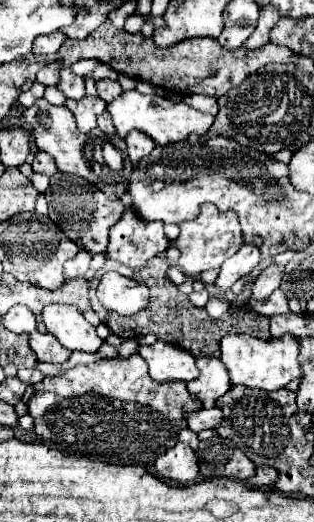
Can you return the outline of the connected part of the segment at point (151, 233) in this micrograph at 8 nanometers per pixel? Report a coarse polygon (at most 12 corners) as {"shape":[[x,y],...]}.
{"shape":[[131,209],[109,229],[102,257],[141,269],[169,247],[163,223],[143,223]]}

